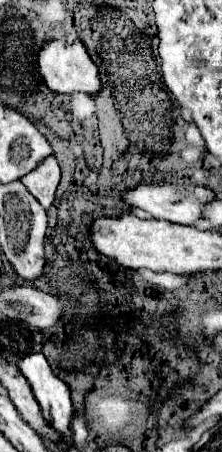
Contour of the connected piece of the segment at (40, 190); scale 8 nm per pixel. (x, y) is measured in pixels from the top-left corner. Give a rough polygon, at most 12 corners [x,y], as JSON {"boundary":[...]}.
{"boundary":[[56,157],[22,177],[44,209],[54,203],[60,183]]}

